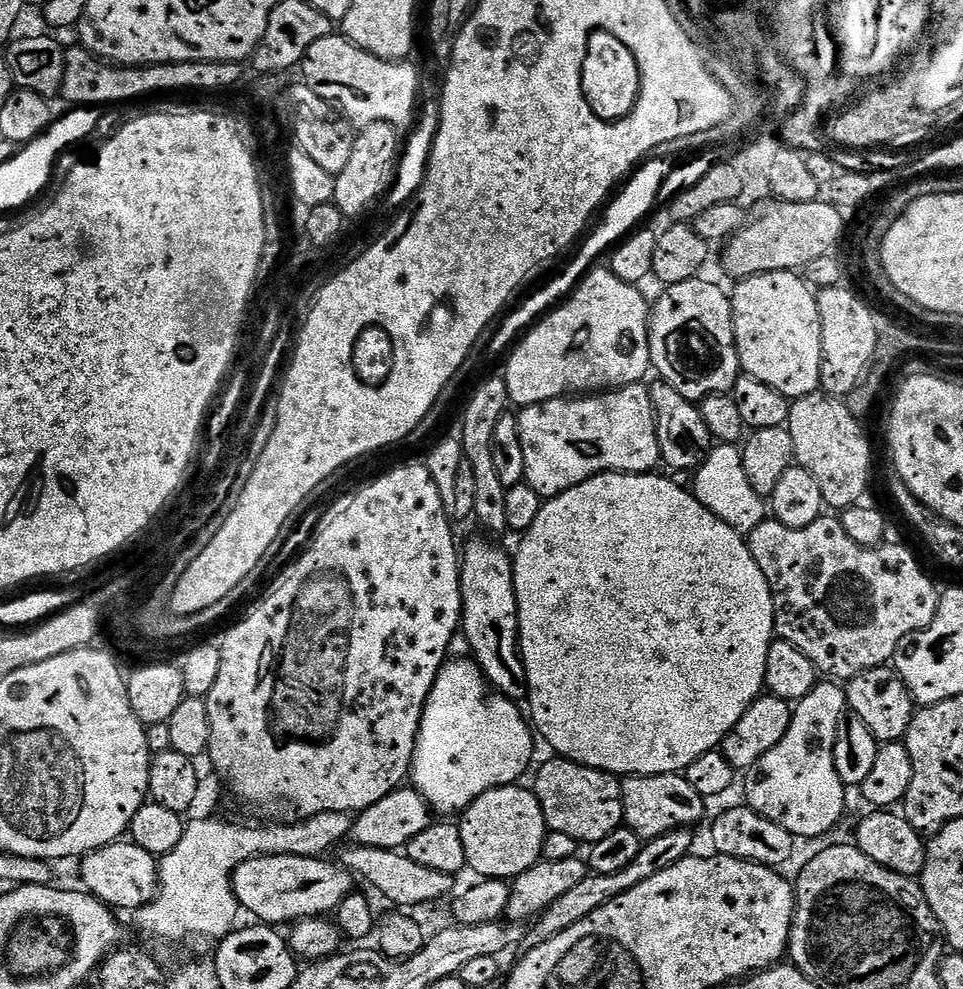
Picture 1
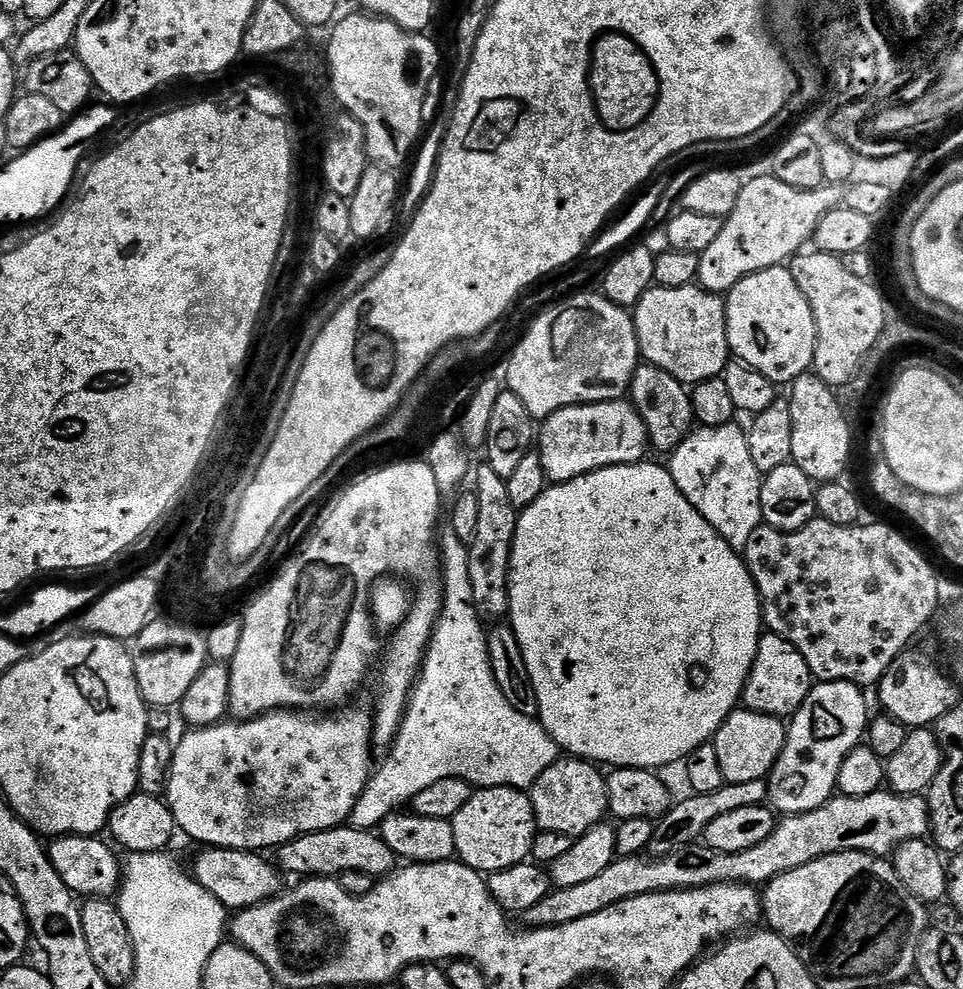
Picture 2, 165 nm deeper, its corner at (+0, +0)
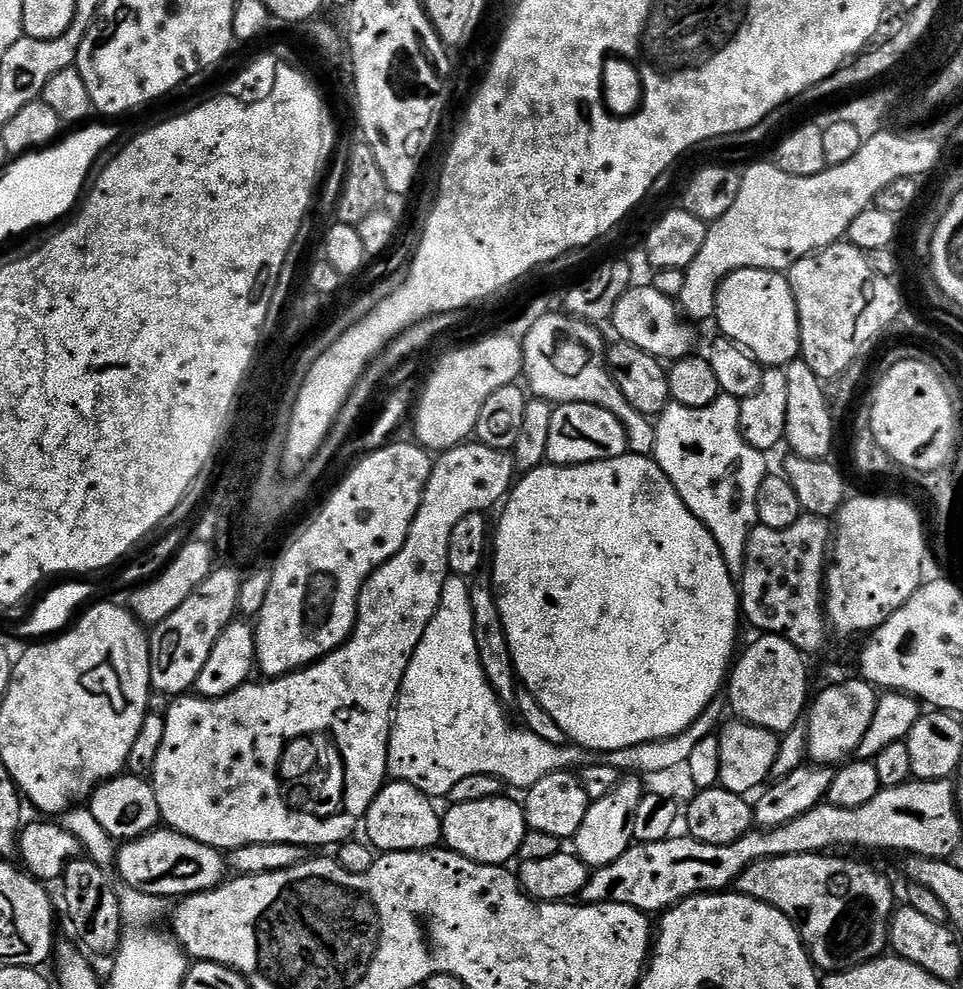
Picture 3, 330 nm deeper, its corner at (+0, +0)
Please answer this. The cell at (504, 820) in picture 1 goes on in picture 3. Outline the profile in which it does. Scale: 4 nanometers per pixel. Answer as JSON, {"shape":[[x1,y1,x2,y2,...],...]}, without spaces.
{"shape":[[498,795,493,800,451,805,449,812,445,811,442,816,443,843,459,856,479,864,504,866,509,863,507,860,515,861,529,826,524,820,523,807,517,801,515,804,504,799,503,795]]}

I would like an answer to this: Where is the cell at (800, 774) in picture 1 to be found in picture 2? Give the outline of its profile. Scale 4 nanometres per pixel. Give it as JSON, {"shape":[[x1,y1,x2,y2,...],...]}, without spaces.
{"shape":[[825,680,810,690,806,702,791,717,788,737,778,762,772,767,768,781,767,803,777,813,793,816,818,810,837,791,842,762,865,739,870,715,865,689,845,680]]}

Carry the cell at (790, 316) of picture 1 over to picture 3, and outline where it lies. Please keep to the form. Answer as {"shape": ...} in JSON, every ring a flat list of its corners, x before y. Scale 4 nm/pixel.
{"shape":[[743,268,727,276,716,292,714,324,768,368,784,368,800,356,798,306,783,272]]}

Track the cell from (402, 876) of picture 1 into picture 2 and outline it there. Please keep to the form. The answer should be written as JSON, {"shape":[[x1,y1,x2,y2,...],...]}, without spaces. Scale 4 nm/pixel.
{"shape":[[351,826,302,834,290,842,281,844,275,856,275,863,281,873,288,875,289,872,290,875,296,876,292,878,339,878,342,874,346,874,346,870,361,871,362,874,383,878,392,875,398,868,398,857,394,854,394,850,390,850,390,846,386,846,386,842,382,837,367,828,354,828]]}

